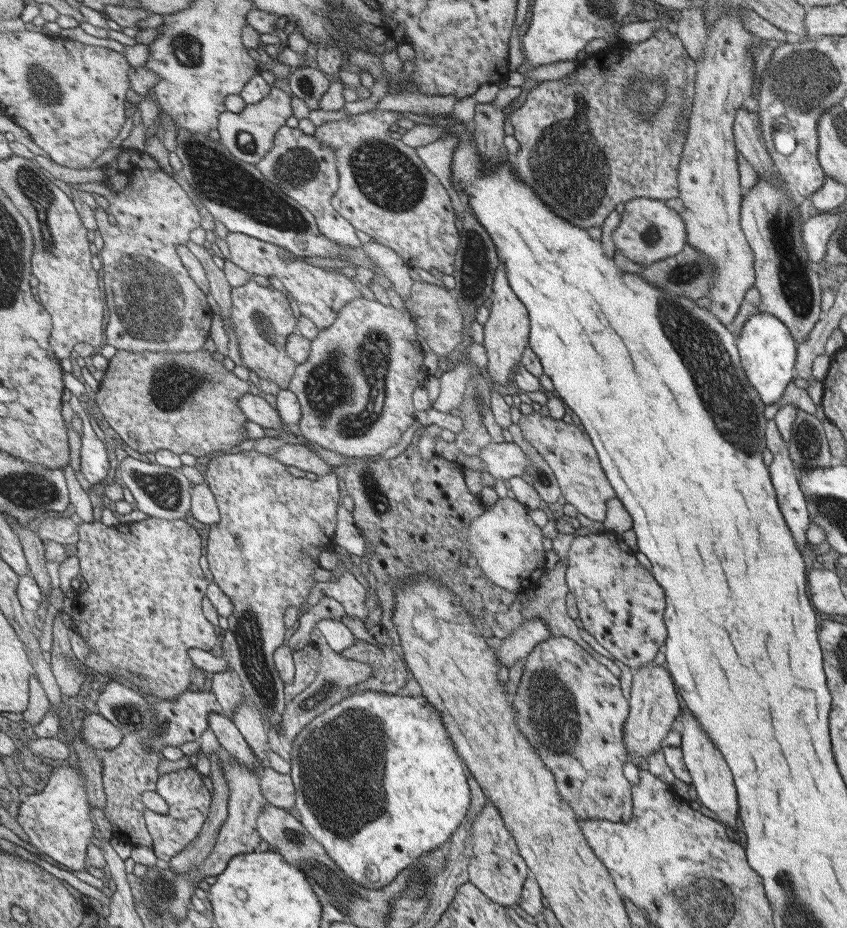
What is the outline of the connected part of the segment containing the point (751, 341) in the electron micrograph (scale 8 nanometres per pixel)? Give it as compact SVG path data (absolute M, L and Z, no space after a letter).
M757 312L743 323L736 342L739 365L747 382L755 388L763 404L775 403L775 400L781 398L787 382L791 380L791 370L795 360L793 336L789 334L788 327L772 314Z

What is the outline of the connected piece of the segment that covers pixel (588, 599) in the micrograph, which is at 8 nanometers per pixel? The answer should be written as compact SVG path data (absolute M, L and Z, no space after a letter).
M593 528L589 530L589 536L575 535L565 558L568 564L564 573L564 582L568 593L575 600L583 630L615 660L619 660L630 669L649 663L649 660L655 656L657 648L665 644L667 638L667 628L663 622L663 588L635 560L631 549L621 542L620 534L609 530L599 532Z

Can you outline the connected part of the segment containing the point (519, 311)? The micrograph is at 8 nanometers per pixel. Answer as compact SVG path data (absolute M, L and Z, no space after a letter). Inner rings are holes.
M498 261L497 269L493 271L493 283L491 283L491 306L489 306L489 316L482 325L483 327L483 348L486 352L486 370L490 376L492 384L506 384L513 364L519 360L521 351L528 346L529 320L528 311L524 303L516 297L515 292L508 285L505 266Z

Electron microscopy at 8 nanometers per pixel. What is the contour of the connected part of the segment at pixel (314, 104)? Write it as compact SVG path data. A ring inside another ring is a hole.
M311 67L294 68L289 78L291 93L304 101L310 110L320 108L321 100L329 91L330 84L321 69Z

